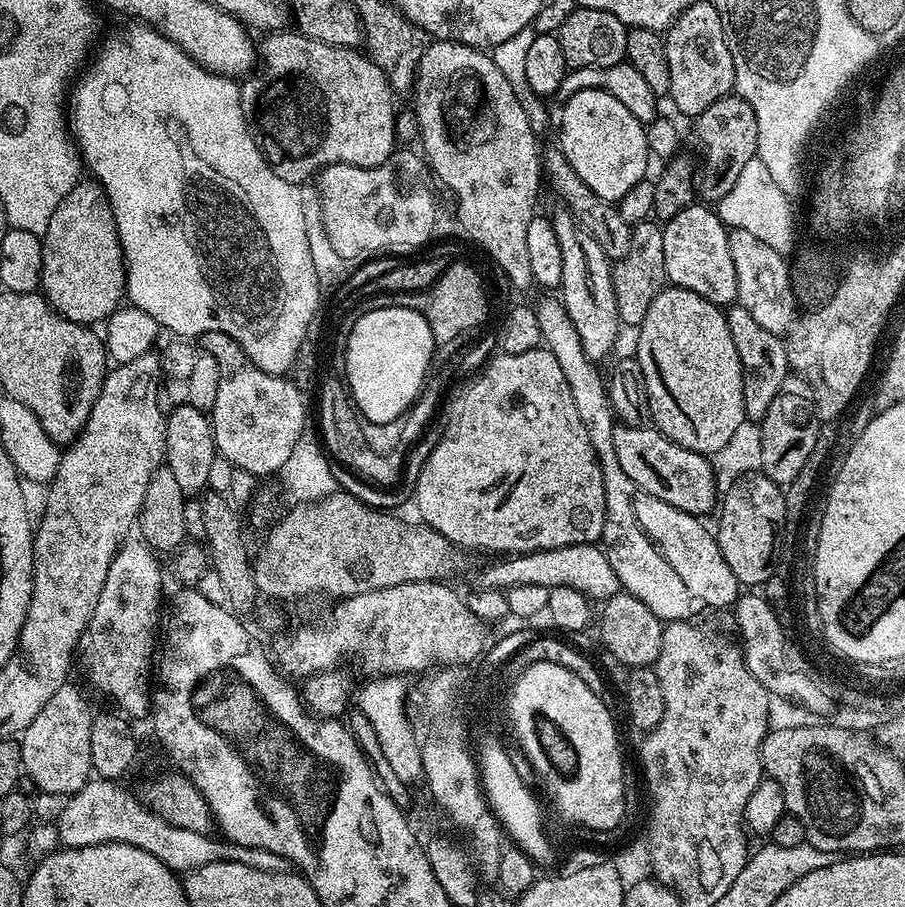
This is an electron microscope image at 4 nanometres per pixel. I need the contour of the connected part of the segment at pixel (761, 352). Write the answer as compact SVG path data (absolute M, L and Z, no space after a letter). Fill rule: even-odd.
M732 306L726 312L730 336L738 346L738 358L744 367L744 414L749 421L763 420L766 410L774 402L785 387L784 379L790 375L787 343L777 333L758 326L758 321L750 314L750 310Z

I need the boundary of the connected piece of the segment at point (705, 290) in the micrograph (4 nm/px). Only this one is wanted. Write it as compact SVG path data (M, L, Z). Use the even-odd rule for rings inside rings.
M694 202L663 225L664 269L675 287L694 290L694 294L712 304L728 306L737 299L738 290L738 274L734 274L734 258L730 256L729 229L713 209L711 212L703 206L708 207Z

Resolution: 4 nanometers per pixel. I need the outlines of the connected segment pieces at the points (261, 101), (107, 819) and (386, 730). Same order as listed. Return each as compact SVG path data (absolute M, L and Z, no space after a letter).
M281 30L279 32L269 32L264 36L264 41L258 44L258 67L240 84L240 101L242 110L248 118L256 143L260 145L260 151L268 159L268 164L278 174L278 178L286 178L286 182L300 186L303 180L315 177L323 168L329 168L335 164L357 164L363 168L379 166L389 163L390 157L397 147L396 139L396 113L397 105L392 105L394 93L388 84L386 74L374 61L372 57L355 47L340 47L338 45L328 45L326 42L306 37L297 30Z
M94 778L65 801L67 803L56 820L63 847L81 848L118 841L146 850L177 874L187 874L214 861L235 860L236 844L220 838L215 838L215 841L207 833L172 825L159 815L154 815L147 805L141 801L139 803L120 786L115 781Z
M403 675L380 676L369 679L369 683L357 693L357 709L364 717L370 718L374 732L378 735L379 749L382 750L383 757L386 758L390 766L393 767L394 774L407 784L414 784L424 775L424 766L421 760L421 750L419 737L408 720L406 706L410 694Z

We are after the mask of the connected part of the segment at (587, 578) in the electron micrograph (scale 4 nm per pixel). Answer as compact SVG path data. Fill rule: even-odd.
M596 544L562 546L545 552L521 552L497 560L500 560L497 564L481 570L479 587L509 590L523 584L549 589L566 586L578 590L593 602L607 602L615 592L621 591L620 579L618 574L614 574L614 566L610 566L607 552Z

